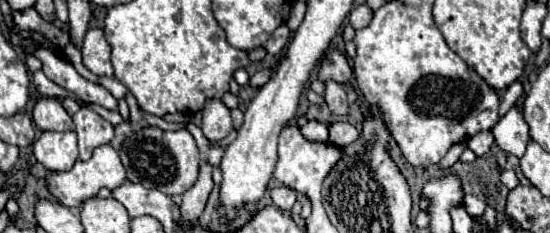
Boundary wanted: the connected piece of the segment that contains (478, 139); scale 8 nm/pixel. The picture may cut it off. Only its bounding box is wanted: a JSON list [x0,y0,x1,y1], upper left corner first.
[467,131,494,157]

